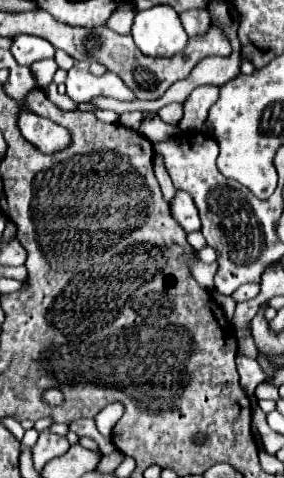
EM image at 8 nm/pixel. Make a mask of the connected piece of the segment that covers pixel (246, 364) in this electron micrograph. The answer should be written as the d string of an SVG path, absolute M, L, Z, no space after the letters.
M237 355L237 371L239 371L239 375L241 375L241 385L247 389L245 393L247 395L253 395L253 387L257 387L263 379L265 379L265 373L263 373L263 369L259 367L259 363L257 361L253 361L253 359L245 359L245 357L241 357L241 355Z

